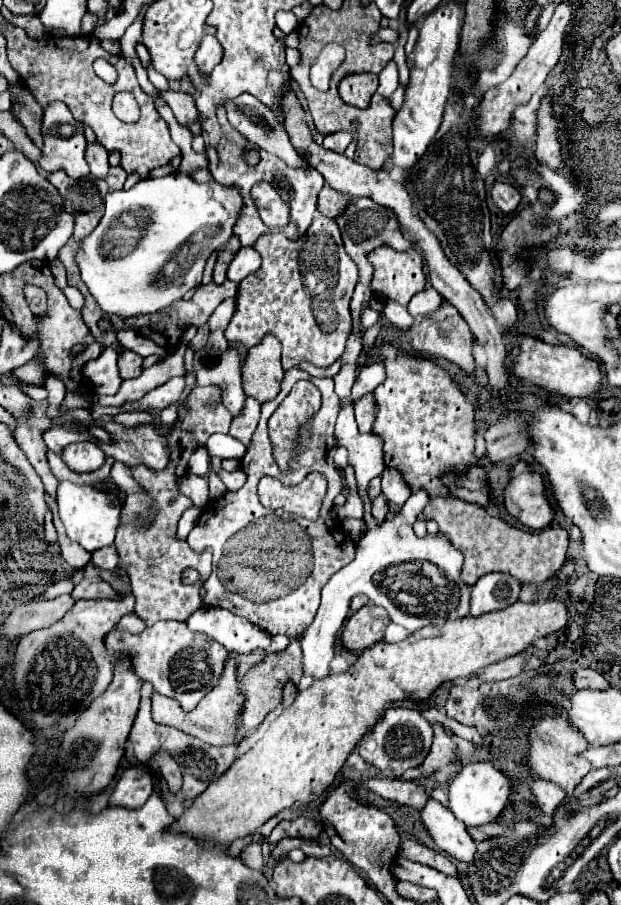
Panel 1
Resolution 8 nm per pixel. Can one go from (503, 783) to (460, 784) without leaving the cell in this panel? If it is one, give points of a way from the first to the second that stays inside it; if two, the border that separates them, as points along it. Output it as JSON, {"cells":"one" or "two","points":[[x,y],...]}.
{"cells":"one","points":[[481,792]]}

